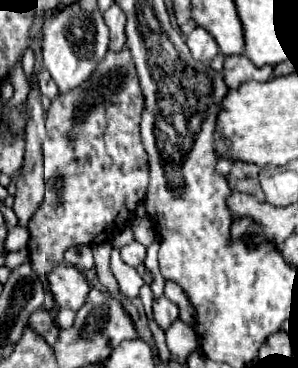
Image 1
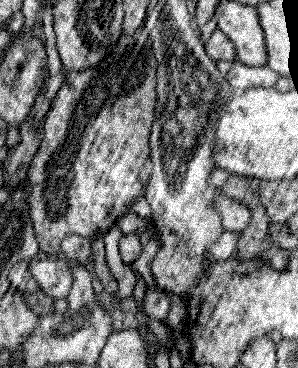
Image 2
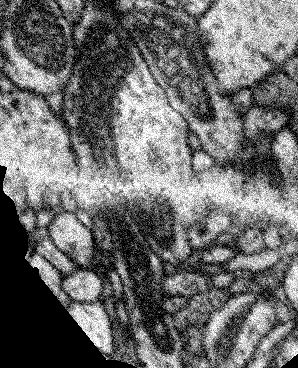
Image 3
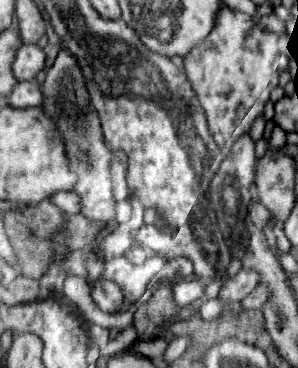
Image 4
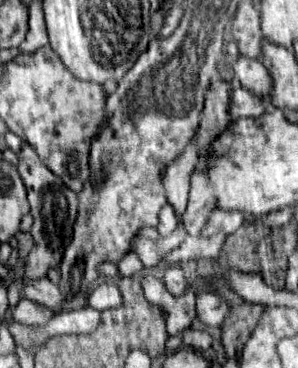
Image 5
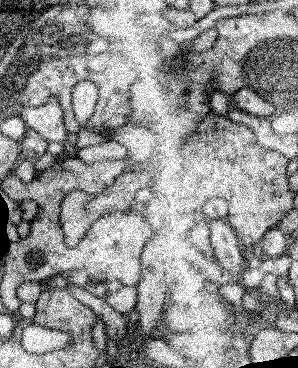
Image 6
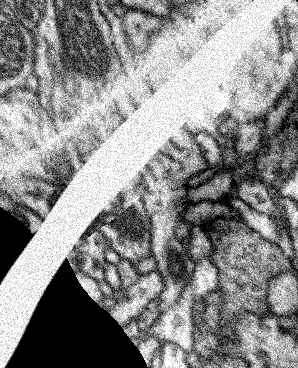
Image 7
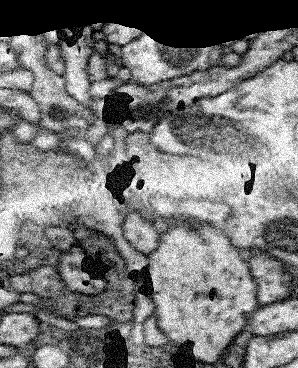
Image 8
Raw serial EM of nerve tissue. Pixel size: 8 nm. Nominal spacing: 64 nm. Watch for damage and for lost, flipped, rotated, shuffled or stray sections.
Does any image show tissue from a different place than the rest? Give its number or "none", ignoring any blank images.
6

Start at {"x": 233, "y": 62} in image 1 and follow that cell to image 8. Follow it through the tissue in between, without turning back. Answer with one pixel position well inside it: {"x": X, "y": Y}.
{"x": 274, "y": 284}

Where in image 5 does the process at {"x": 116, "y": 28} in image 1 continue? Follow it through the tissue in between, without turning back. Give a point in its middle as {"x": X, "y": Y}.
{"x": 173, "y": 20}

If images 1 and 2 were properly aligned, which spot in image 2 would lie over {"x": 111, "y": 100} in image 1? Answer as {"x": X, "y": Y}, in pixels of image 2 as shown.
{"x": 120, "y": 94}

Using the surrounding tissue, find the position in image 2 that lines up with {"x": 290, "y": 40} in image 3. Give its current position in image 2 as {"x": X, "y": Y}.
{"x": 286, "y": 168}

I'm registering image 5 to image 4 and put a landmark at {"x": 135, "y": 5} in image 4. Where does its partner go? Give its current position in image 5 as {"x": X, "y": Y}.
{"x": 133, "y": 32}

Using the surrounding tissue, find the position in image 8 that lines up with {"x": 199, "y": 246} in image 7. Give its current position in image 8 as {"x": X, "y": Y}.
{"x": 68, "y": 149}

